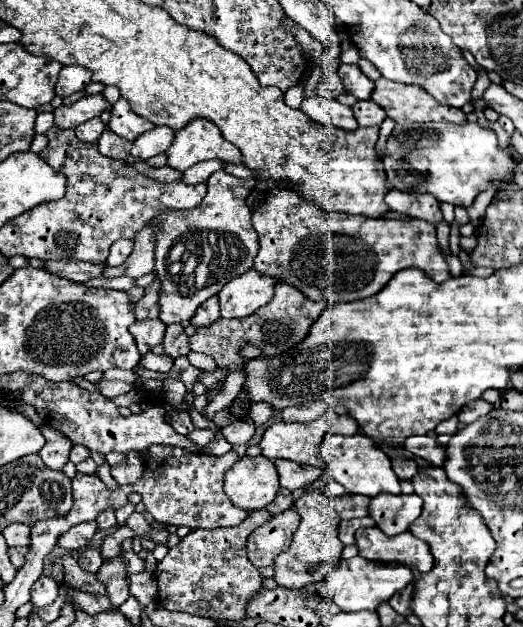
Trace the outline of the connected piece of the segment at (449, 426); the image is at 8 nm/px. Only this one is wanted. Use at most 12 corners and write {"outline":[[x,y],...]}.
{"outline":[[453,416],[442,421],[435,433],[454,435],[458,427],[458,418]]}

